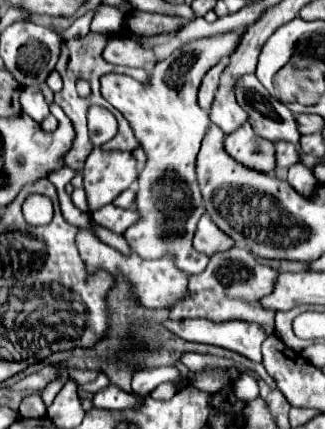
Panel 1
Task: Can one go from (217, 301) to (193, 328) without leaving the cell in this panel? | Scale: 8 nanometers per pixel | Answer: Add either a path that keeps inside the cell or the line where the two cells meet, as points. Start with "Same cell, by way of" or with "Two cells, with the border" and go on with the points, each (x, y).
Two cells, with the border (169, 318), (172, 320), (203, 318), (212, 322), (243, 320), (260, 323), (270, 332)

